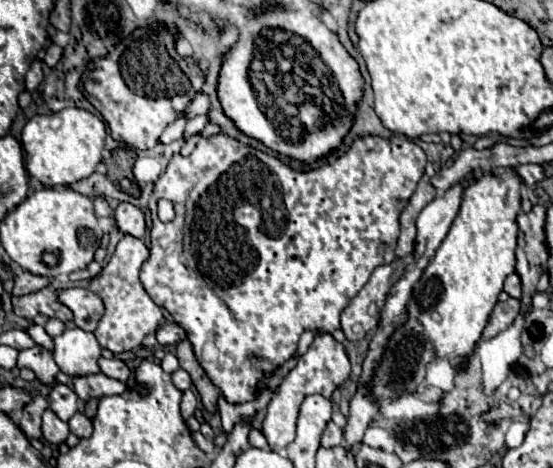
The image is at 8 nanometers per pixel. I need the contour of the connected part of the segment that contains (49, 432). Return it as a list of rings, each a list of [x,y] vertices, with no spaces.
[[[45,409],[43,413],[43,437],[49,441],[49,443],[55,443],[55,445],[61,445],[65,443],[65,439],[69,437],[69,425],[65,421],[61,421],[53,409]]]

